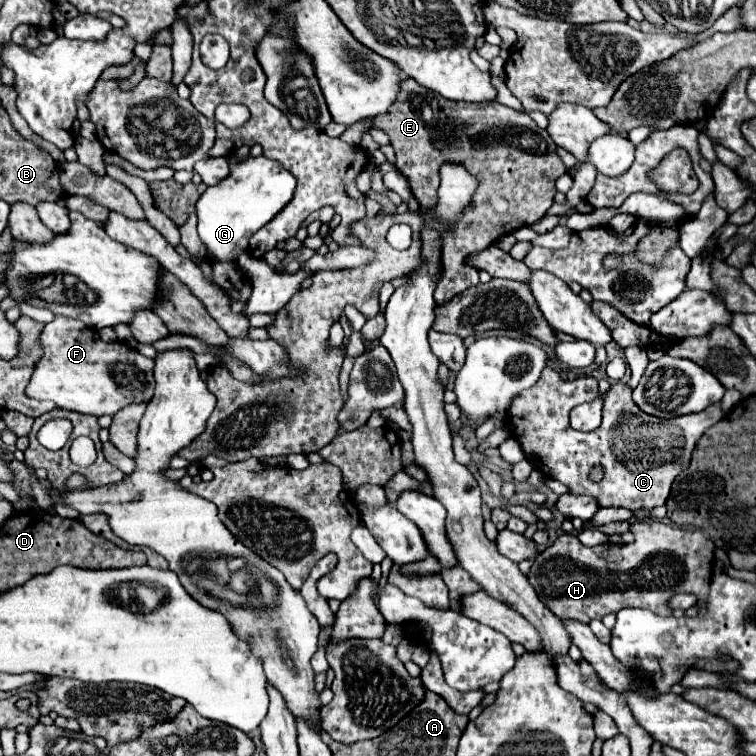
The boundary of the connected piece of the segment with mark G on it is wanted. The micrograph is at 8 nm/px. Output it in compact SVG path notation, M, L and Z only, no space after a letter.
M229 157L229 175L207 191L197 201L199 239L221 263L235 263L247 249L249 237L269 223L293 197L295 177L283 169L277 161L267 157L247 157L247 161L235 161Z

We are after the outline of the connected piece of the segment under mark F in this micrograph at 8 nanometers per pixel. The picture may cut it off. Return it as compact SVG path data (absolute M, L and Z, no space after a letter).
M55 317L39 335L43 357L35 363L25 395L37 401L53 401L57 407L89 413L115 415L129 403L149 401L155 391L153 359L143 357L123 341L105 343L95 329L67 317Z

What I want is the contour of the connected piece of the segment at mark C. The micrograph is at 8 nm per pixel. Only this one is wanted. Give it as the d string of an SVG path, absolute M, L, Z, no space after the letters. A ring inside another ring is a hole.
M545 367L533 389L527 389L513 401L507 423L527 461L533 463L535 469L539 467L545 477L567 485L571 493L591 495L597 499L599 507L623 507L629 511L659 507L665 505L675 477L689 467L695 443L705 429L723 417L723 411L719 403L713 403L699 413L659 419L637 409L631 391L633 389L627 383L611 383L609 391L603 393L601 425L587 433L575 431L569 425L569 411L601 397L597 379L579 377L575 381L563 381L551 367ZM595 467L603 467L603 479L599 483L589 479L589 473Z

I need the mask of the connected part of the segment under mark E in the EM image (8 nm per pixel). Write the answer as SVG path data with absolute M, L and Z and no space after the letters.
M409 77L401 81L401 93L393 109L389 109L387 115L373 117L371 127L389 135L397 155L397 169L409 177L413 195L423 209L437 203L441 163L463 163L479 177L479 189L473 195L469 209L465 209L463 219L455 225L455 233L445 235L441 259L443 273L435 293L437 303L447 303L479 283L477 269L465 271L463 259L469 255L469 249L485 249L507 233L541 219L553 205L557 193L555 179L567 171L549 133L537 127L537 123L523 111L515 111L499 101L449 101Z

